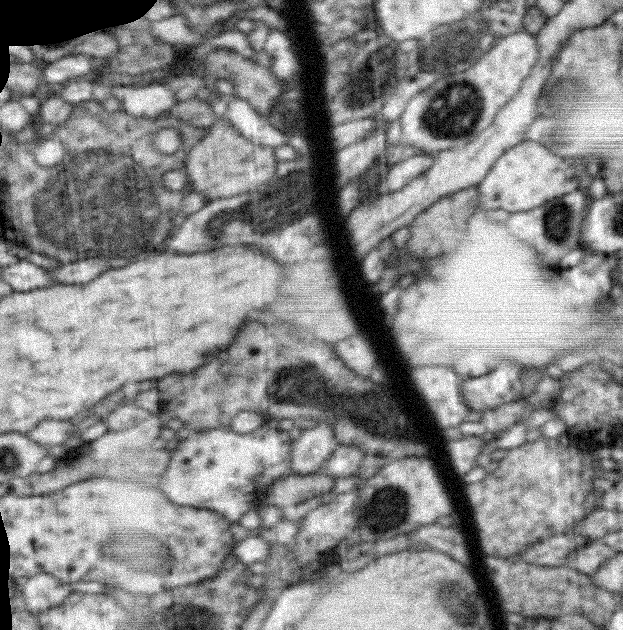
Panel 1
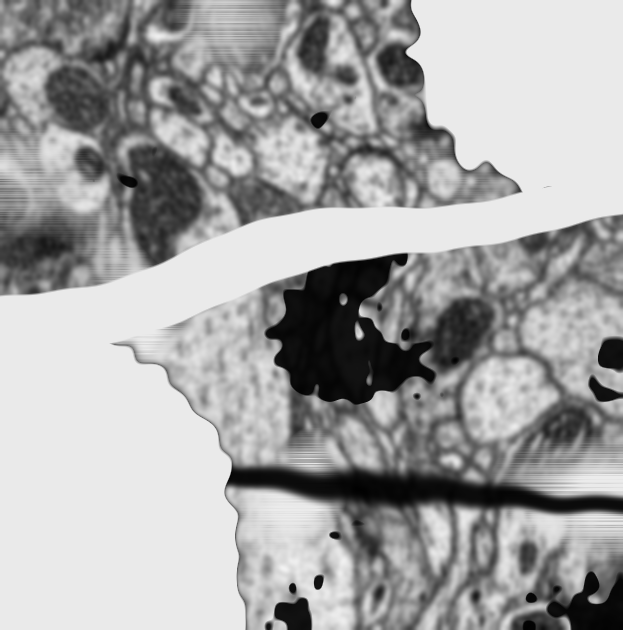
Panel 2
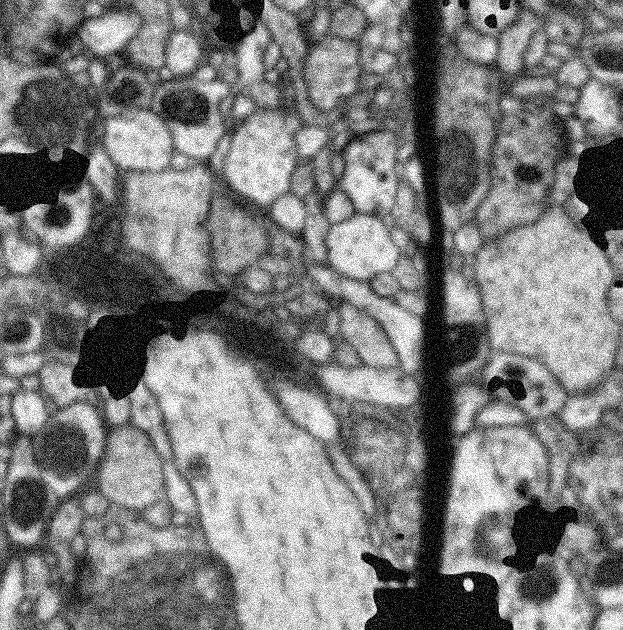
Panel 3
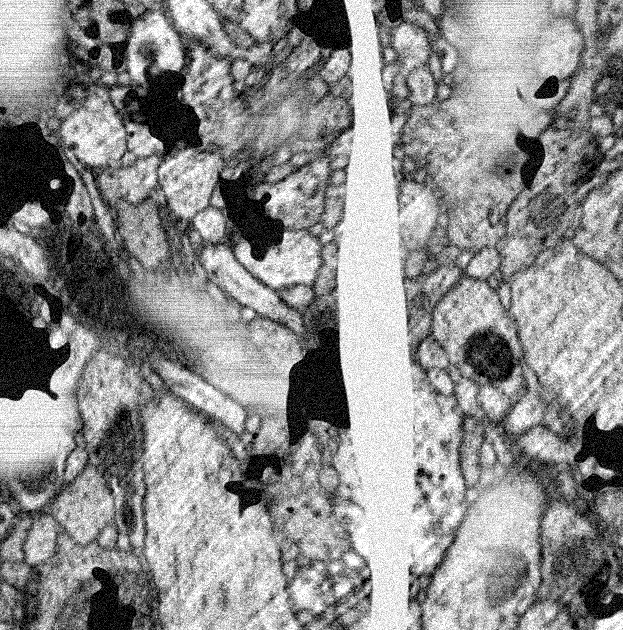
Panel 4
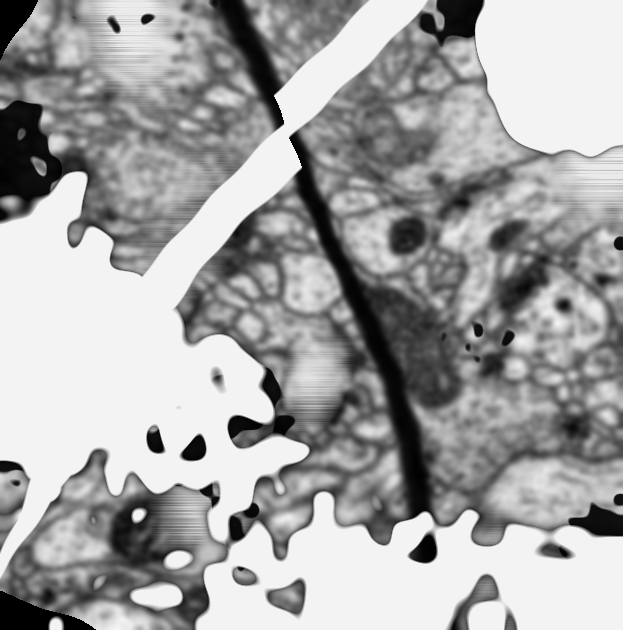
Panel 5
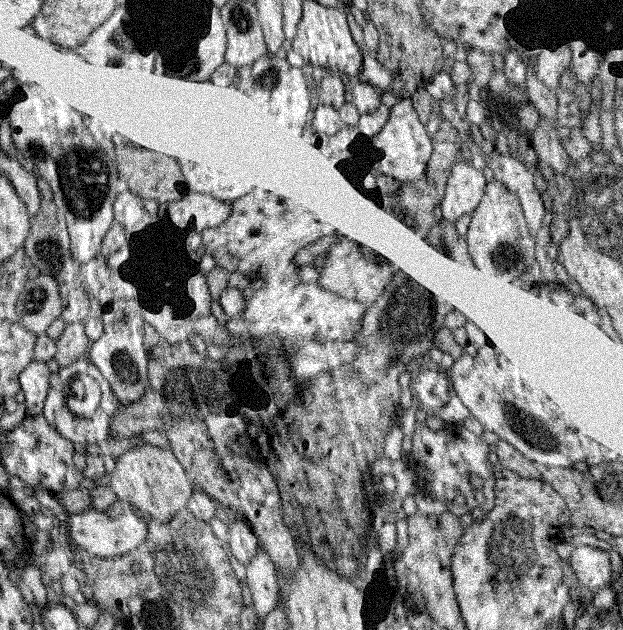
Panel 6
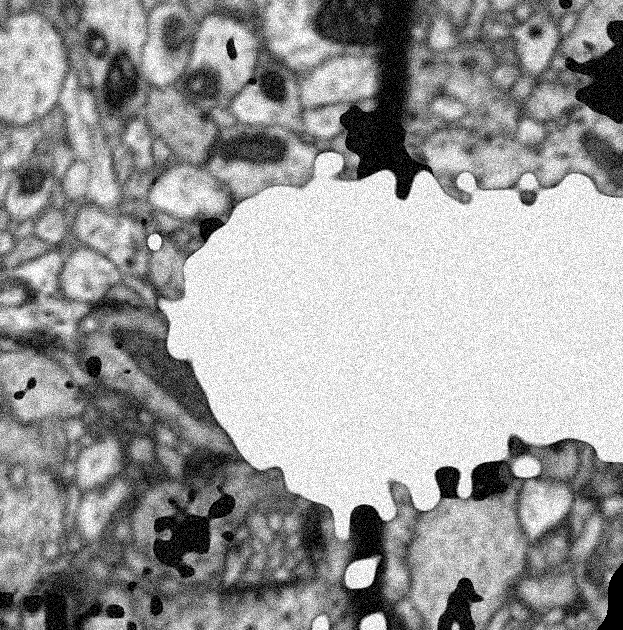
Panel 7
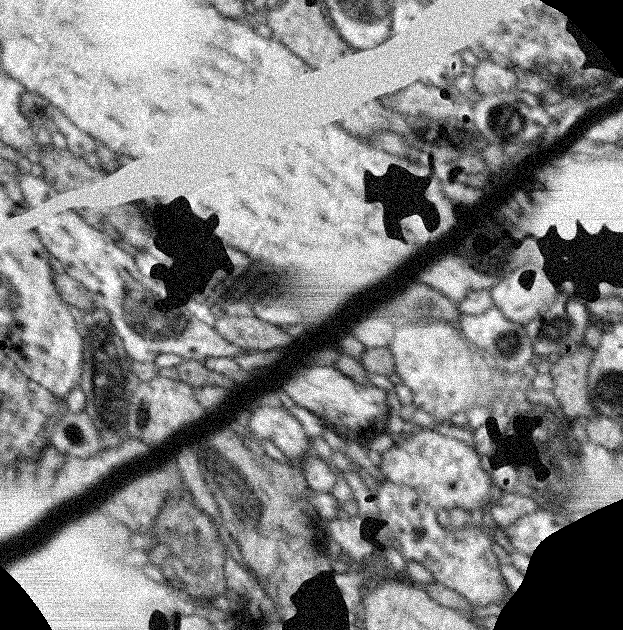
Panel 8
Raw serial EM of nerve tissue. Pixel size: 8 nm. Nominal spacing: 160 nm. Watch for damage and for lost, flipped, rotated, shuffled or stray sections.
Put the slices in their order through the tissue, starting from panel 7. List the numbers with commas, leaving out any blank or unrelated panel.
7, 6, 5, 1, 4, 3, 8, 2

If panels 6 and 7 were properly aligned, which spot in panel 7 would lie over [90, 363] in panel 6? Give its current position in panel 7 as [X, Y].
[35, 275]

